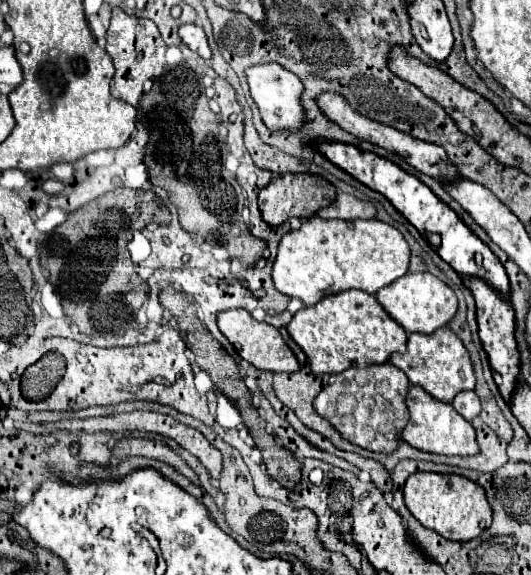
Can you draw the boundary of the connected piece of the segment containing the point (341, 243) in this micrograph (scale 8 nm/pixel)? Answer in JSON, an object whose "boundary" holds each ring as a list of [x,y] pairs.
{"boundary":[[[303,219],[297,231],[287,231],[279,241],[273,263],[273,285],[287,297],[297,297],[303,305],[315,305],[331,293],[345,289],[361,289],[377,293],[377,289],[403,277],[409,267],[409,245],[401,231],[377,219]]]}

